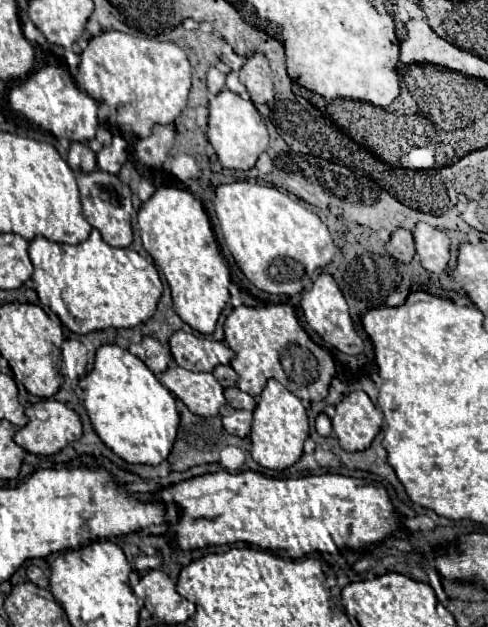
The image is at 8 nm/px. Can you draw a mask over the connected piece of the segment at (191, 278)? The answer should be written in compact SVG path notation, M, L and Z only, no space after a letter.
M159 187L149 201L145 201L137 215L145 251L165 275L175 313L195 331L211 335L215 323L229 301L229 267L215 241L209 217L187 189Z

